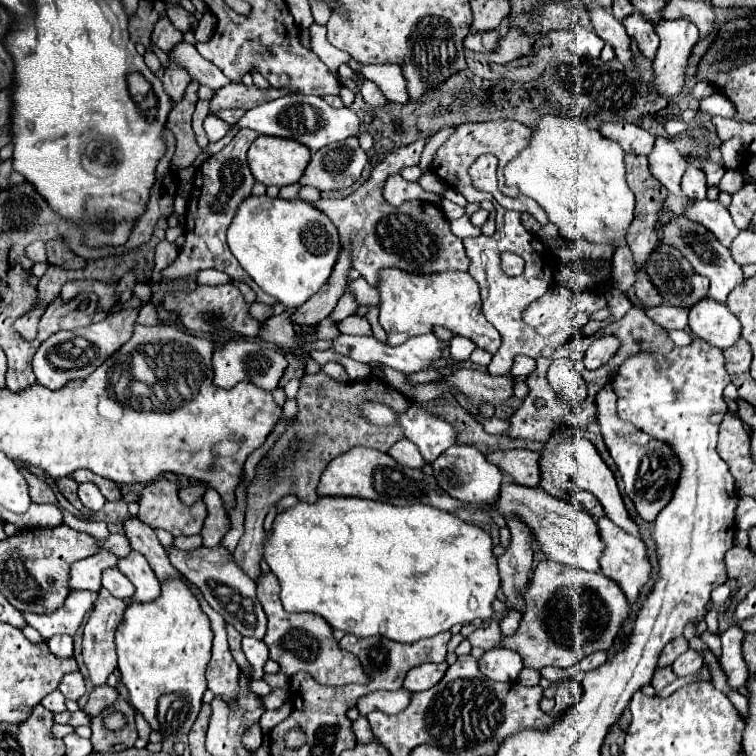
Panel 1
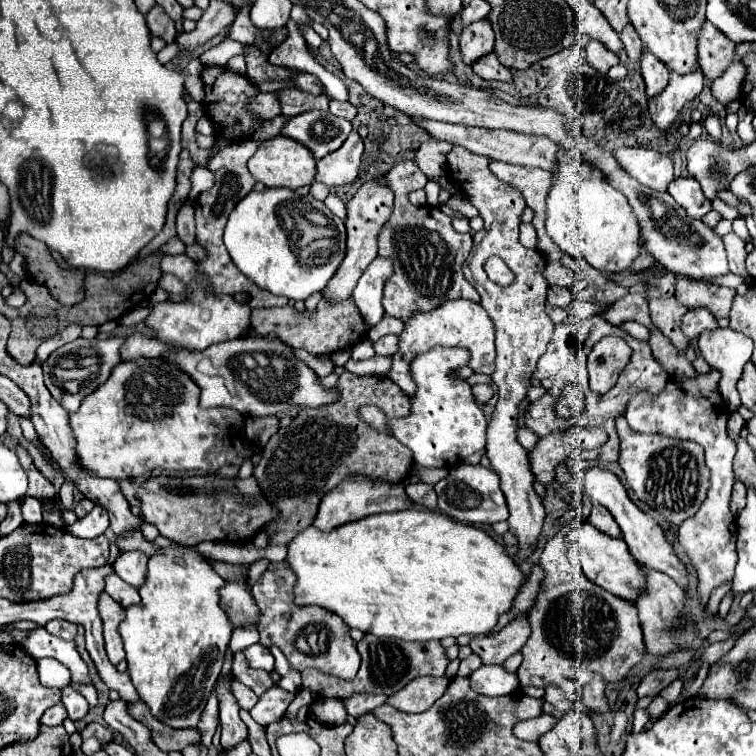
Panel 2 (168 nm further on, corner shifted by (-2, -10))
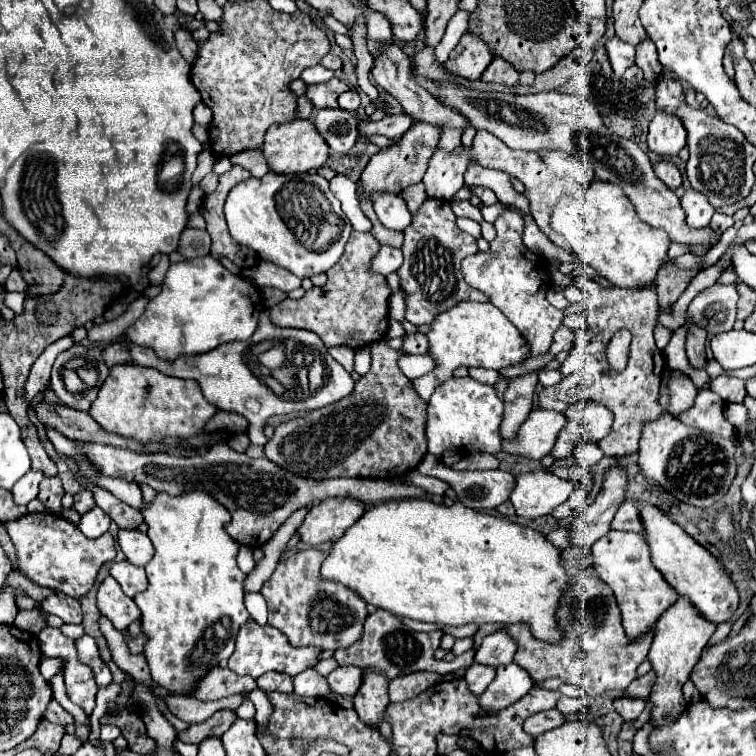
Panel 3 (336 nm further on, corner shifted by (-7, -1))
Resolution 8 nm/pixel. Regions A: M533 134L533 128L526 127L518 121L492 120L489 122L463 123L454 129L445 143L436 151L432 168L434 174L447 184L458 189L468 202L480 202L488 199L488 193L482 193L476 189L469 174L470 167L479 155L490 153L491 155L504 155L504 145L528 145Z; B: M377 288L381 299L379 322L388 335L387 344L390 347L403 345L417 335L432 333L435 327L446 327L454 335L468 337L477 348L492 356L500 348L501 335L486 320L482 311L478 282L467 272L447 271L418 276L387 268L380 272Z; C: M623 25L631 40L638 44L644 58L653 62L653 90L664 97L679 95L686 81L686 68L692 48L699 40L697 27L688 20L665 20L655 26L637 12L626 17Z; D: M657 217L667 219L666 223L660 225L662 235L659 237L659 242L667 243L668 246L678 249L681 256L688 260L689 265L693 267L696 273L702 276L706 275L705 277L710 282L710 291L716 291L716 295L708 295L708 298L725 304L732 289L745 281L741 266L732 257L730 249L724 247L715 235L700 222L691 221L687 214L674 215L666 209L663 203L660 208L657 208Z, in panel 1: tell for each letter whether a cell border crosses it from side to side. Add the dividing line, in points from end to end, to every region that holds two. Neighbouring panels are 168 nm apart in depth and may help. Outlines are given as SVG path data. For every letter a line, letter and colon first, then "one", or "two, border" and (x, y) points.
A: one
B: one
C: two, border (655, 26), (654, 30), (658, 37), (658, 45), (653, 62)
D: one

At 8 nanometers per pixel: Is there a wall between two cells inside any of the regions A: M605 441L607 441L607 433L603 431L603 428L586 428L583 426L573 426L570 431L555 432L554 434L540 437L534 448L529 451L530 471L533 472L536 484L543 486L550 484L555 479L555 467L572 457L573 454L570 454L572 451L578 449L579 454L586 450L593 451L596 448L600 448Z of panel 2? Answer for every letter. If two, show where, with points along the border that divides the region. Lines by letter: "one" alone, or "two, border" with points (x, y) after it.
A: one

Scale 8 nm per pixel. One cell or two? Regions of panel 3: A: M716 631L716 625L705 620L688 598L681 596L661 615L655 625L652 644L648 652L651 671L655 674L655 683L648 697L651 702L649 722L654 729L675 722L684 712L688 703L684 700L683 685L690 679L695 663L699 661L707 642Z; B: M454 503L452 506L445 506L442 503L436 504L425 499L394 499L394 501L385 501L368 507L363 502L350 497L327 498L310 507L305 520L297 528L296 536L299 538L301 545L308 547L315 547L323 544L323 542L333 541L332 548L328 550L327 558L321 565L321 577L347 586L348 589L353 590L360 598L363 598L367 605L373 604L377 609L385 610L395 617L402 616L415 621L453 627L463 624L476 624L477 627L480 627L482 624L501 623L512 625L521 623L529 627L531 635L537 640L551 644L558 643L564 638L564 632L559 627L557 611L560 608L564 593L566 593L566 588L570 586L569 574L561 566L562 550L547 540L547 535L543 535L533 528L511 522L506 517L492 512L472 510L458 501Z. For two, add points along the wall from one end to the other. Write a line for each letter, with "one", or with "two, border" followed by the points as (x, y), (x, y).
A: one
B: two, border (367, 506), (360, 516), (333, 542)

